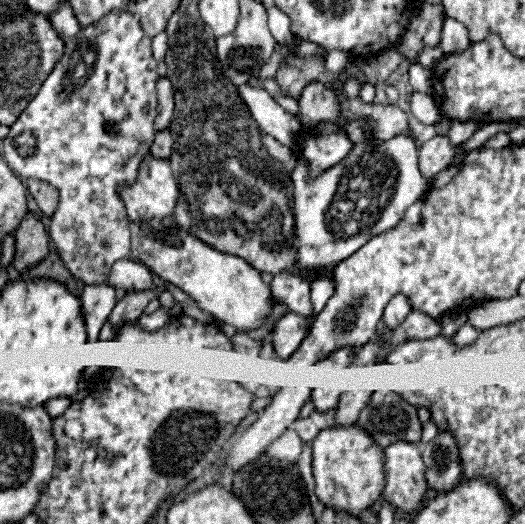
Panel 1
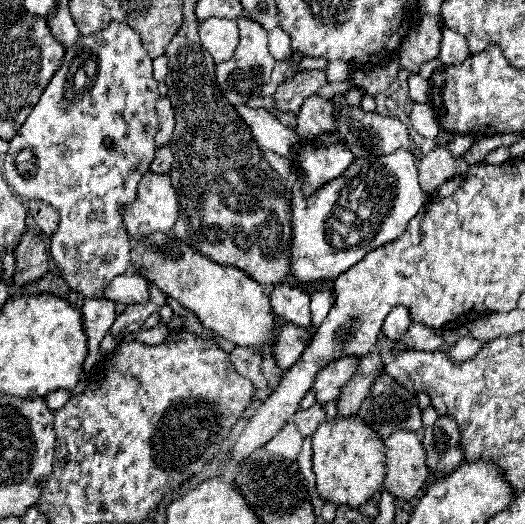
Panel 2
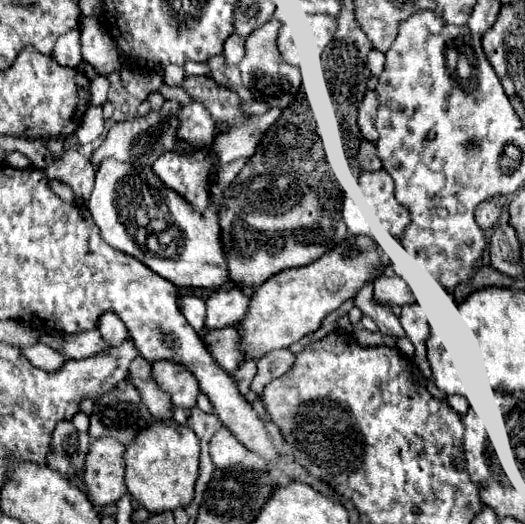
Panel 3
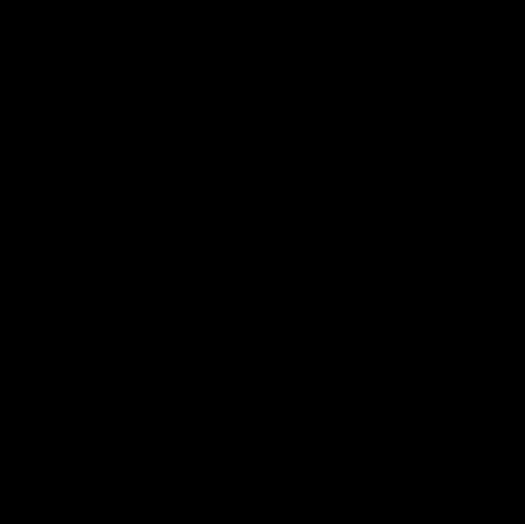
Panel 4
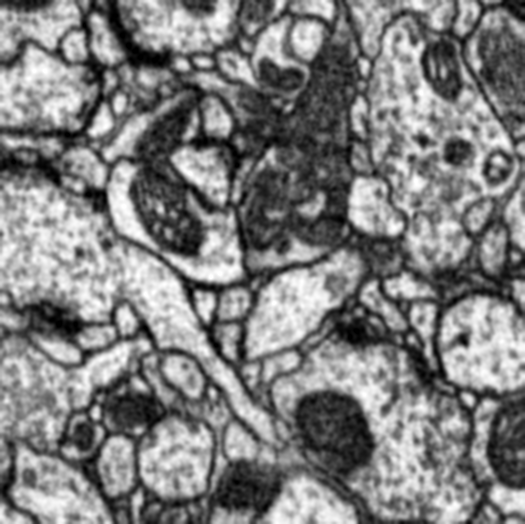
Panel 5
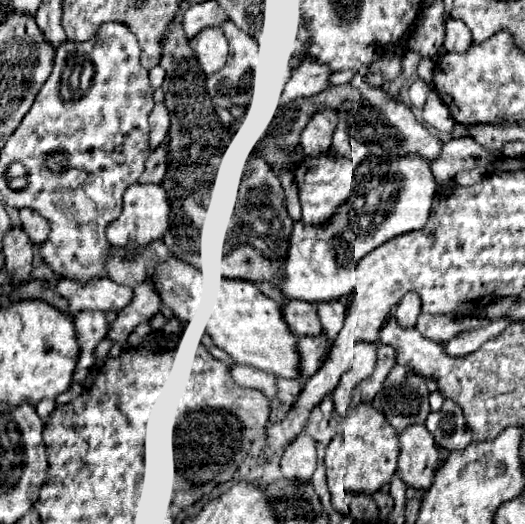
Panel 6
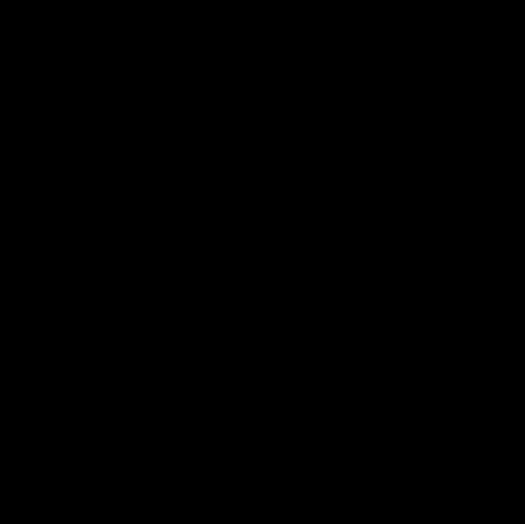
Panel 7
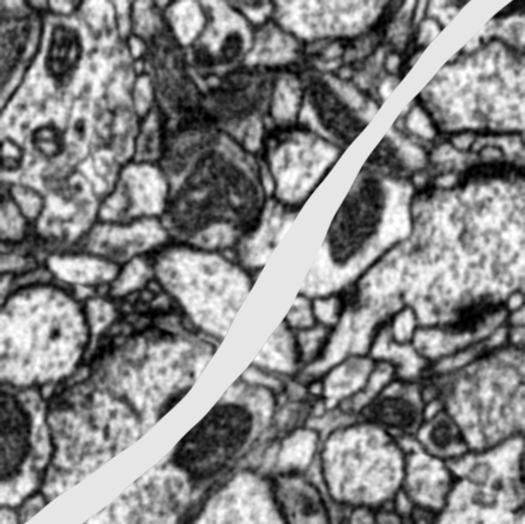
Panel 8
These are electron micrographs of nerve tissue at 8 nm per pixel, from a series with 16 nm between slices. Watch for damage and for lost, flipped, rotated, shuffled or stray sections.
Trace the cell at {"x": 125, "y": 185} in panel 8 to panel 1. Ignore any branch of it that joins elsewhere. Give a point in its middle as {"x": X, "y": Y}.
{"x": 156, "y": 193}

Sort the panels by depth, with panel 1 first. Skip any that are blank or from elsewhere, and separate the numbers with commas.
1, 2, 3, 5, 6, 8

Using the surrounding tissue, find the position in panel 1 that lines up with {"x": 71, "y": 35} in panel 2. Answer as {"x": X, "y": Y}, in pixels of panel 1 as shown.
{"x": 71, "y": 27}

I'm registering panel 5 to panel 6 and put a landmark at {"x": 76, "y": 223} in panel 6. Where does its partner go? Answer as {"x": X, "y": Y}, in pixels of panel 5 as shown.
{"x": 436, "y": 214}

